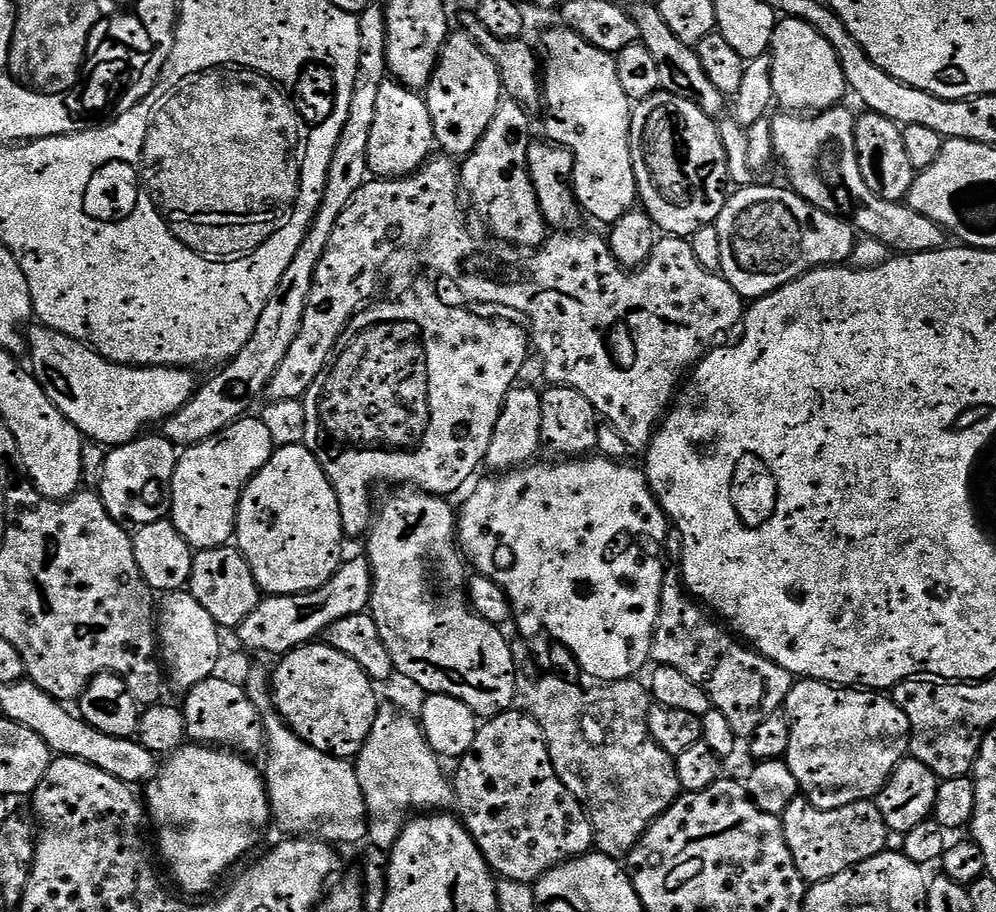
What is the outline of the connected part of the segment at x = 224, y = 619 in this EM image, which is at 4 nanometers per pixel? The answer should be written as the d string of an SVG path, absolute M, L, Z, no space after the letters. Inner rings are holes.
M235 546L202 548L193 555L192 573L186 585L187 591L200 602L221 629L239 629L253 610L260 604L262 593L254 574L240 549Z

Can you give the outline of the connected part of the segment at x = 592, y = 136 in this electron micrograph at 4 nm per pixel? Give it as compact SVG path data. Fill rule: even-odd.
M563 26L552 28L545 34L544 52L542 48L542 113L544 112L544 132L548 135L545 137L572 155L572 195L583 215L585 212L605 226L616 224L618 218L622 218L638 204L630 150L633 107L633 101L629 100L626 90L622 90L613 53L602 51L574 30Z

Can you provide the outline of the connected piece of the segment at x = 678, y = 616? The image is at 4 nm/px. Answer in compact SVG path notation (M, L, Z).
M668 570L664 574L660 609L652 635L651 659L656 660L659 667L679 670L686 674L686 678L702 685L704 692L712 699L712 707L726 714L726 722L730 722L730 730L734 730L738 738L752 737L754 730L758 730L758 726L762 726L762 722L766 722L770 714L781 711L794 683L794 677L785 668L778 666L747 643L741 642L719 619L713 618L695 599L690 598L679 571Z

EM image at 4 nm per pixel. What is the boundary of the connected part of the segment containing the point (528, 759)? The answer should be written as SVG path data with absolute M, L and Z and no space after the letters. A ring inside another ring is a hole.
M509 710L485 719L476 729L474 746L470 746L470 750L465 756L459 757L457 764L460 765L456 768L456 776L454 772L454 800L458 808L460 804L460 812L458 811L459 819L474 838L476 845L480 847L480 853L486 858L488 867L492 869L497 877L535 885L536 881L545 876L552 868L558 867L559 864L565 864L567 860L574 860L578 856L583 856L593 851L594 837L588 810L580 803L578 798L574 798L574 794L570 794L570 790L566 790L562 778L558 778L558 774L554 770L554 762L550 762L550 750L546 746L546 738L542 734L538 722L533 716L529 716L527 712L523 710Z

